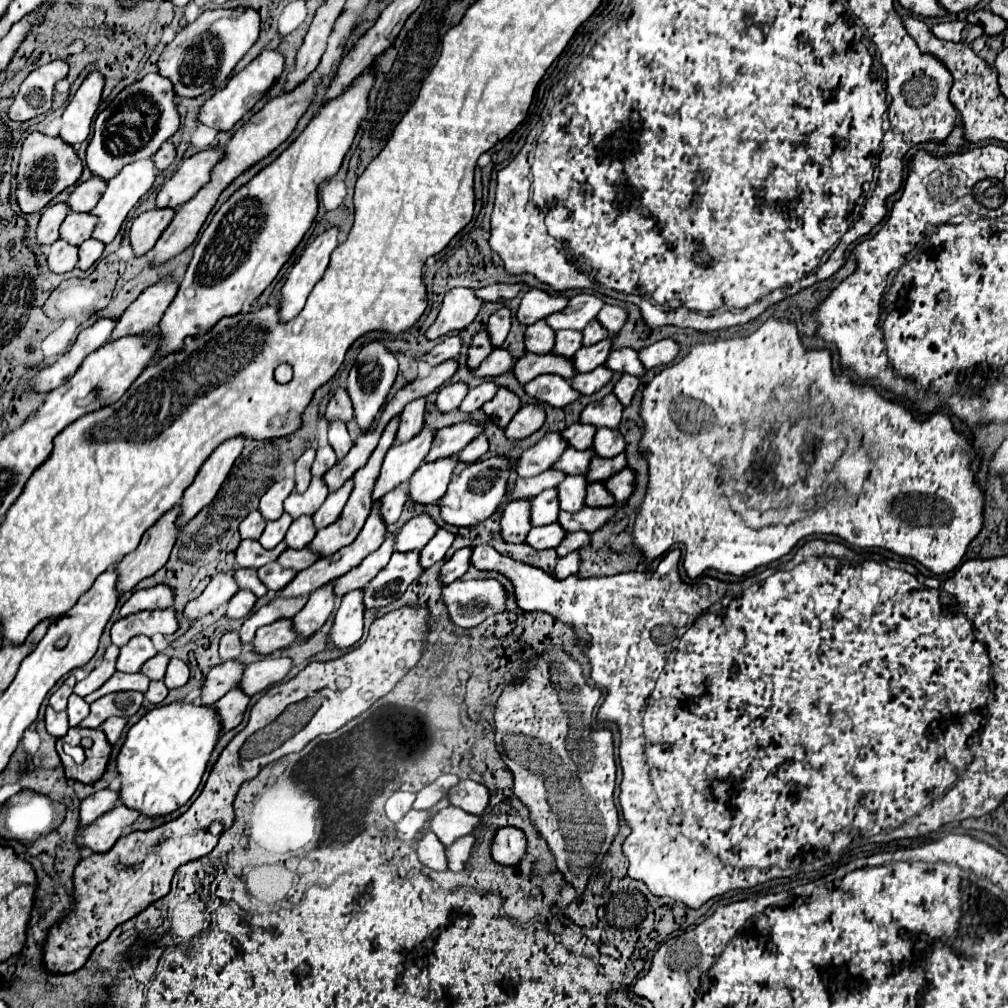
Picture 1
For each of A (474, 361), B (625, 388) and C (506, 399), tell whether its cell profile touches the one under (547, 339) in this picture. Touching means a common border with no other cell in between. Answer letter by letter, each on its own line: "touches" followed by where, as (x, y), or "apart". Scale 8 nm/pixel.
A: apart
B: apart
C: apart

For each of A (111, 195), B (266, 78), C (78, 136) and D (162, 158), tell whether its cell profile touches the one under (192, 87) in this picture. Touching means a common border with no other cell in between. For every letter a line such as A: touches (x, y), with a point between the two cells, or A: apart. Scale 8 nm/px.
A: apart
B: touches (226, 82)
C: apart
D: apart

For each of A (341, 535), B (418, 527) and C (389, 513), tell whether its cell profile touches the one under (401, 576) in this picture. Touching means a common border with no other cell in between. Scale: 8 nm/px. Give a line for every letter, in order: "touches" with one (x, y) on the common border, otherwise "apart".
A: apart
B: touches (407, 551)
C: apart

